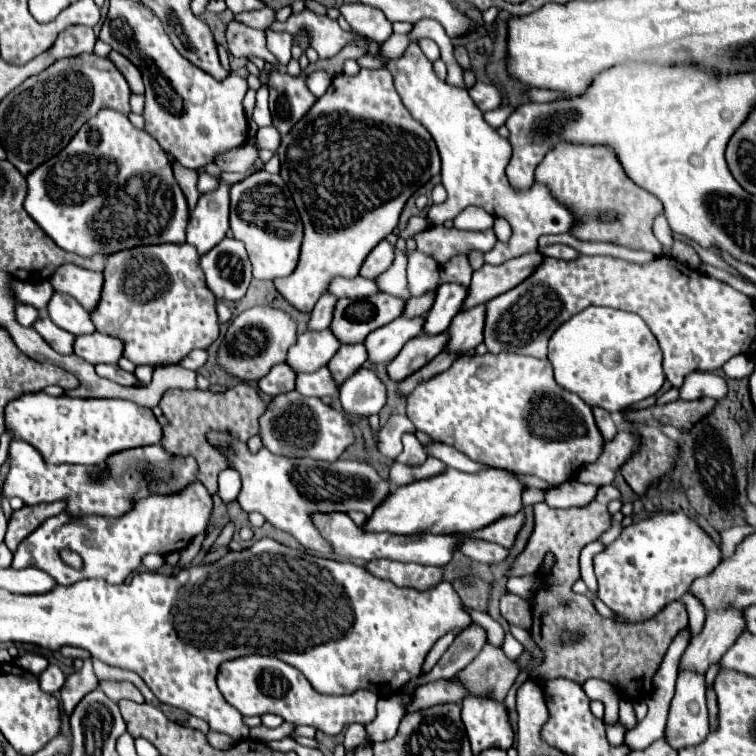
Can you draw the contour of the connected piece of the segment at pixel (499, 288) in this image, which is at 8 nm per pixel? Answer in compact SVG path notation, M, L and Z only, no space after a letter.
M532 252L532 254L524 254L518 258L506 260L496 266L484 264L472 276L472 284L470 284L470 292L464 302L464 308L478 306L478 304L518 286L522 280L526 280L526 276L530 276L530 272L534 272L534 268L538 268L538 264L542 260L544 260L542 254Z

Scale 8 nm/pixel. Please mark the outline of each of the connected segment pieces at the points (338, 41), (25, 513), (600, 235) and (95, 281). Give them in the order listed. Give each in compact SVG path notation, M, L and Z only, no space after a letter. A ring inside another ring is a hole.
M304 10L296 16L290 16L286 22L274 22L268 30L290 32L292 38L298 36L298 30L306 30L312 38L312 48L318 52L320 58L336 56L348 42L356 40L356 32L344 32L338 22L330 20L328 16L318 16L310 10Z
M56 500L50 504L36 504L36 506L22 506L20 510L12 512L8 520L8 532L6 532L6 546L14 552L18 544L30 536L46 518L52 518L66 510L66 500Z
M556 144L542 160L542 164L538 164L536 168L536 180L546 184L554 196L558 200L562 200L578 218L578 228L572 230L572 234L580 240L594 240L594 242L612 242L612 244L620 244L620 246L628 246L634 250L646 250L652 252L656 256L662 256L662 244L656 240L654 232L652 232L652 222L656 218L656 214L662 212L662 202L652 196L650 192L646 192L644 188L636 186L624 172L622 164L618 164L614 150L606 148L606 146L580 146L580 144ZM600 210L614 210L618 214L618 220L614 222L600 222L598 214Z
M62 264L60 268L56 268L54 276L48 278L50 286L56 292L70 294L88 312L98 304L98 298L102 292L102 280L104 280L102 272L86 270L76 264Z

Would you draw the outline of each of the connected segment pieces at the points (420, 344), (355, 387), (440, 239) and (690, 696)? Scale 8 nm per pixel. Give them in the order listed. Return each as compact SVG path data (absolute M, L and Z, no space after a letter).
M442 332L438 336L416 336L412 338L400 354L388 364L388 374L392 380L400 382L406 376L420 370L424 364L428 364L434 356L438 356L448 344L448 332Z
M360 368L340 386L340 402L346 414L378 414L386 404L386 386L372 368Z
M432 226L414 236L418 250L432 256L438 264L448 262L454 254L466 254L470 250L488 252L496 244L492 230L484 232L464 232L446 226Z
M682 670L676 682L676 696L670 706L666 742L680 750L700 744L708 736L708 710L706 710L706 680L704 674Z

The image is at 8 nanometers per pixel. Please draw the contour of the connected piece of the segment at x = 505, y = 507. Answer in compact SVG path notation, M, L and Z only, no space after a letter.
M454 468L396 488L368 518L364 530L390 532L390 534L454 534L476 532L490 526L502 516L510 516L522 510L522 492L526 484L518 474L502 468L484 468L476 474L464 474Z

